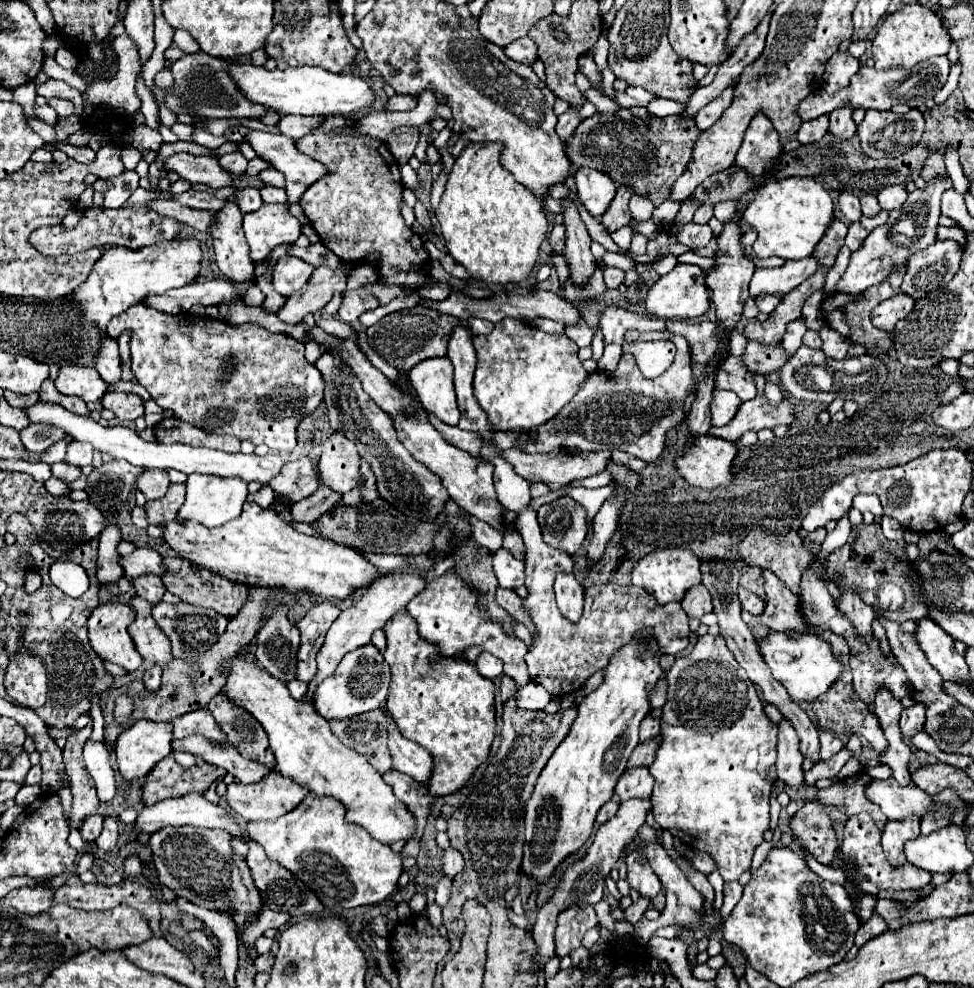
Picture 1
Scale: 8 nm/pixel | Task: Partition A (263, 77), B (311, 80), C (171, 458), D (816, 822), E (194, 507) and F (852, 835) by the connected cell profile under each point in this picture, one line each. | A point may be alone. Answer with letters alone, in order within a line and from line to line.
A B
C
D
E
F

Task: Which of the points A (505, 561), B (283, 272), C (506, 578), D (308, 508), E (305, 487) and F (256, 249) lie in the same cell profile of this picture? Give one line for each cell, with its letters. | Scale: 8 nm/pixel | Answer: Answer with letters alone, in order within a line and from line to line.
A C
B
D
E
F

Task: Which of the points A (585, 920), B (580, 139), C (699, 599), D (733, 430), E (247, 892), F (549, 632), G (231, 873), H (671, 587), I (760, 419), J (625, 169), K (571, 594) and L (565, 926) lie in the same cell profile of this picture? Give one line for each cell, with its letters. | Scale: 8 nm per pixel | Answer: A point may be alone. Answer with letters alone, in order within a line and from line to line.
A L
B J
C
D I
E G
F
H
K

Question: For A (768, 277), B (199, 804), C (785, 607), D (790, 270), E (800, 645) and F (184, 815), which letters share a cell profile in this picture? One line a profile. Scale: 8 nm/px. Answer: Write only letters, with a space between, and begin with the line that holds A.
A D
B F
C
E

